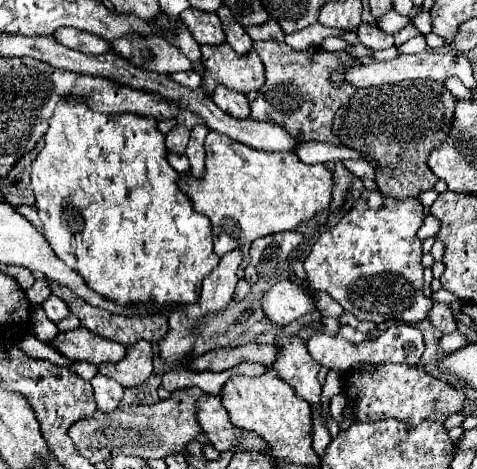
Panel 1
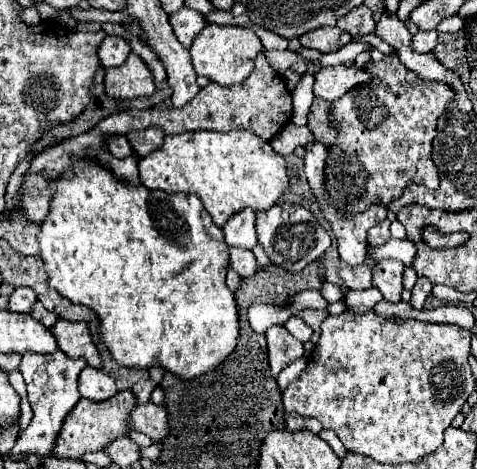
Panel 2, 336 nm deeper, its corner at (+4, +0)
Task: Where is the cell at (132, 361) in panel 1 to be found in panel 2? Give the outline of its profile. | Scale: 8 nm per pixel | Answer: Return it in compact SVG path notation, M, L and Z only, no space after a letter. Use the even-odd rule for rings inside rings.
M58 318L56 324L50 328L50 332L56 338L58 348L70 358L86 358L90 366L96 366L96 368L102 366L100 354L92 342L86 322L70 322L70 320Z

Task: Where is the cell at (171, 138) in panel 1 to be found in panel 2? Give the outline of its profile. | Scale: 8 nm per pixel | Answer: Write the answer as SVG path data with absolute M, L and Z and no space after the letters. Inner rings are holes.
M144 128L144 130L128 132L126 138L128 138L134 154L144 158L164 142L164 132L160 128Z

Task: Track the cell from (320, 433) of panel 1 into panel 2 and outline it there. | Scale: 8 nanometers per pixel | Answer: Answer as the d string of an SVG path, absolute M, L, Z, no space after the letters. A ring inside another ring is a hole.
M270 326L266 330L266 340L268 340L268 360L274 378L280 374L280 370L284 370L290 362L294 362L304 354L304 344L296 340L284 326Z

